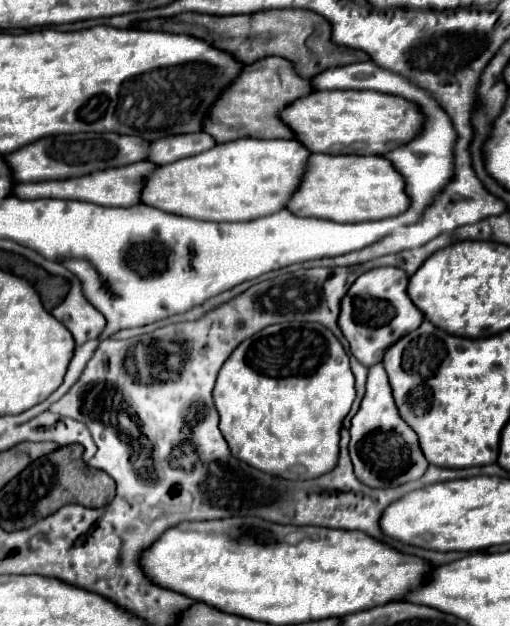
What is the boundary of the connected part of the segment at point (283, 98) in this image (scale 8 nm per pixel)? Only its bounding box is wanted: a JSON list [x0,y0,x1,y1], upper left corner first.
[203,58,315,144]

